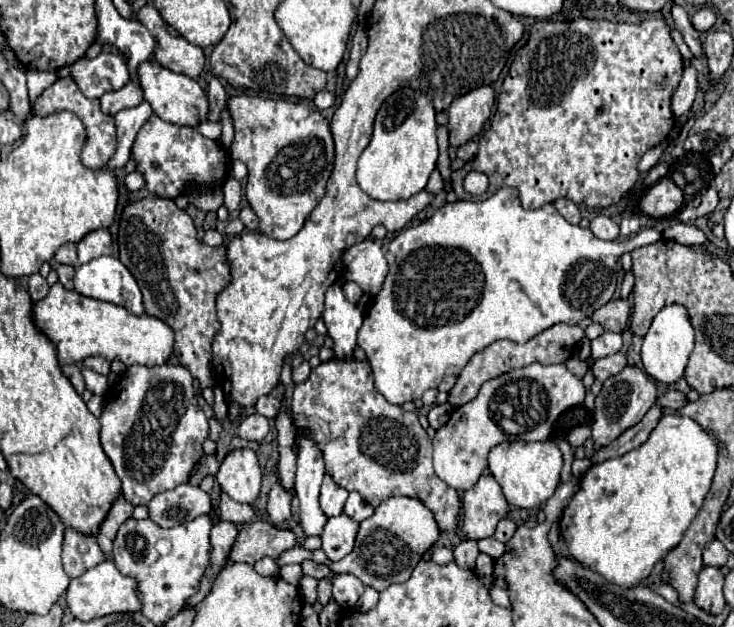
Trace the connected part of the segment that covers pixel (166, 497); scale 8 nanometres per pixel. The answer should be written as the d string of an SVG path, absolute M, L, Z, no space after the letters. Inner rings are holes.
M181 483L171 491L159 493L149 503L149 517L161 527L175 527L209 511L211 511L209 493L189 483Z

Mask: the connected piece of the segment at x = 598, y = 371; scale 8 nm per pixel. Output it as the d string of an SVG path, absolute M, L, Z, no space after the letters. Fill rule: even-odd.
M615 353L615 355L609 355L609 357L597 359L593 363L593 375L595 375L595 379L605 381L605 379L617 375L625 365L627 365L625 353Z

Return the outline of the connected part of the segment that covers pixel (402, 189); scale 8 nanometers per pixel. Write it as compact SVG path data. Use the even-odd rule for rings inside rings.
M401 89L379 109L369 145L357 161L357 183L375 201L399 201L425 189L437 163L437 123L429 97L421 91Z

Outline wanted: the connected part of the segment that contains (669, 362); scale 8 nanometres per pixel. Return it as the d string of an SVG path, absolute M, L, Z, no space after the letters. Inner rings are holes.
M671 303L665 305L653 319L649 331L643 337L643 347L641 347L641 357L643 357L643 367L649 377L661 381L663 385L671 385L677 379L683 377L683 371L687 367L689 355L695 347L695 331L691 327L689 311L681 303Z

